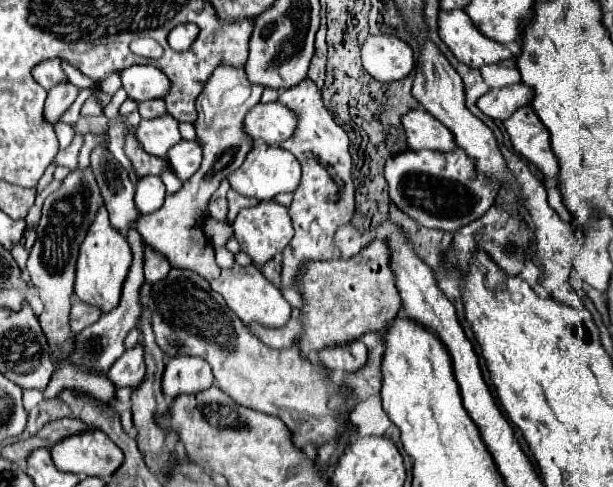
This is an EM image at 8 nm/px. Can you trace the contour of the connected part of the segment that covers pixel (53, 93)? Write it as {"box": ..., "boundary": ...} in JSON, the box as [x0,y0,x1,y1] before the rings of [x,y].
{"box":[44,83,78,127],"boundary":[[[70,83],[64,85],[56,85],[48,91],[48,99],[46,99],[46,107],[44,107],[44,119],[54,127],[60,117],[64,115],[64,111],[74,103],[78,95],[78,89]]]}

